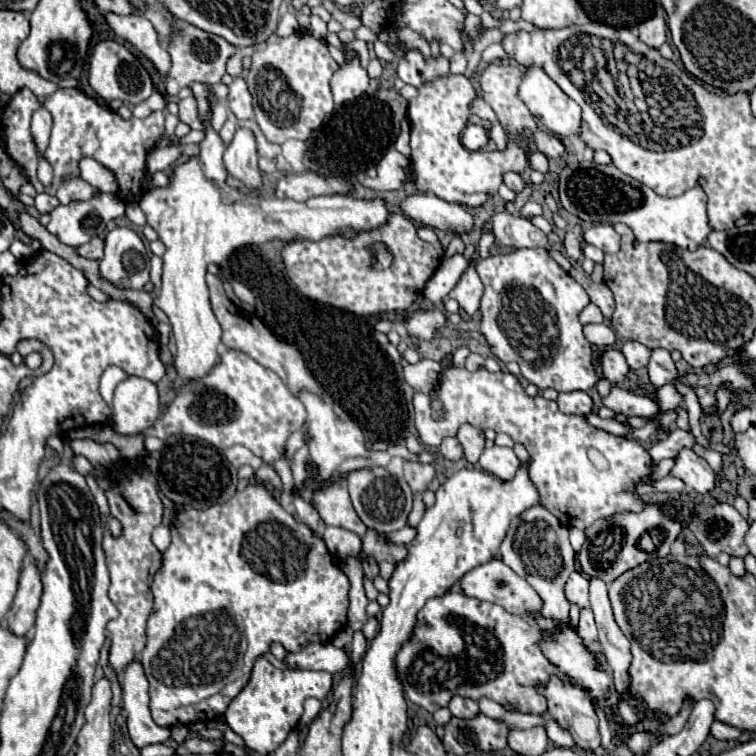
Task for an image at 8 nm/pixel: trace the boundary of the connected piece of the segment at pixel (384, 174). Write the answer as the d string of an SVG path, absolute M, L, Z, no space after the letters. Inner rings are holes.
M388 150L384 158L378 162L378 176L366 178L366 186L372 190L398 190L404 186L404 168L408 166L408 158L404 158L398 150Z

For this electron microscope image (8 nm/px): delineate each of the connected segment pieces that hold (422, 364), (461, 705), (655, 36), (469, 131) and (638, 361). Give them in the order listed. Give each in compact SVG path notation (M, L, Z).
M405 359L401 360L404 380L416 390L422 390L424 394L434 394L434 386L438 384L442 364L434 360L422 359L415 364L409 364Z
M454 696L448 704L448 710L452 712L452 716L458 716L458 718L472 718L474 714L478 714L478 704L470 698L464 698L464 696Z
M656 14L656 16L640 22L640 24L636 26L636 30L638 30L638 38L640 38L644 44L652 46L652 48L660 48L660 46L666 42L666 38L668 38L668 36L666 36L666 30L668 30L666 18L664 18L662 14Z
M468 124L464 134L462 134L462 144L468 148L468 150L478 150L478 148L484 148L488 142L488 134L482 126L478 124Z
M628 340L628 342L624 342L622 352L624 352L624 356L626 356L628 366L634 368L634 370L638 370L638 368L644 368L644 366L646 366L646 362L650 360L650 352L652 352L652 350L646 348L644 344L636 342L636 340Z

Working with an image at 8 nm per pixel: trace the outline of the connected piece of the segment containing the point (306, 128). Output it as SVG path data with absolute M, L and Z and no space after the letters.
M296 32L288 38L274 36L268 40L266 48L252 54L252 66L246 82L254 98L256 122L270 142L284 144L286 140L310 138L310 134L322 124L324 116L334 110L328 84L334 70L338 70L338 64L330 56L326 42L316 40L308 32Z

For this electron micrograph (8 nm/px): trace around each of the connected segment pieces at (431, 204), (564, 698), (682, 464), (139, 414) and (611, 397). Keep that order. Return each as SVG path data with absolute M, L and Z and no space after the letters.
M416 194L402 202L402 212L414 222L452 234L470 234L474 216L460 204L450 204L436 194Z
M552 674L548 682L536 686L536 690L546 698L546 712L560 728L570 732L578 748L596 750L600 746L598 716L582 688L566 686L556 674Z
M682 448L674 460L676 462L670 474L674 478L680 478L688 488L704 496L716 486L716 472L692 448Z
M128 376L114 392L112 428L120 434L140 434L160 416L158 386L140 376Z
M612 386L610 394L602 398L602 404L624 416L644 416L644 418L652 418L652 414L656 416L660 412L660 406L642 396L644 394L636 394L636 392L628 392L618 386Z

